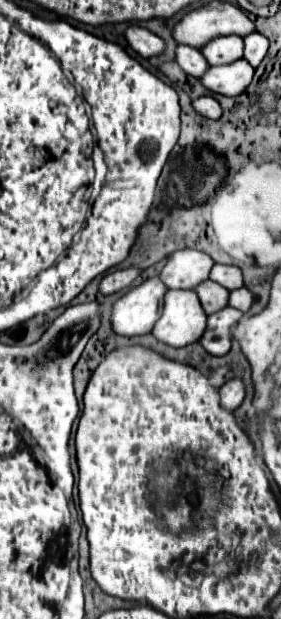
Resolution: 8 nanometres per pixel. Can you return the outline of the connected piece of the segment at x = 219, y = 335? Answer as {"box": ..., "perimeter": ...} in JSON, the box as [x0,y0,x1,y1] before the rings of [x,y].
{"box":[200,308,244,356],"perimeter":[[[224,308],[208,316],[208,328],[200,338],[200,344],[214,356],[224,356],[232,348],[232,330],[244,314],[234,308]]]}

